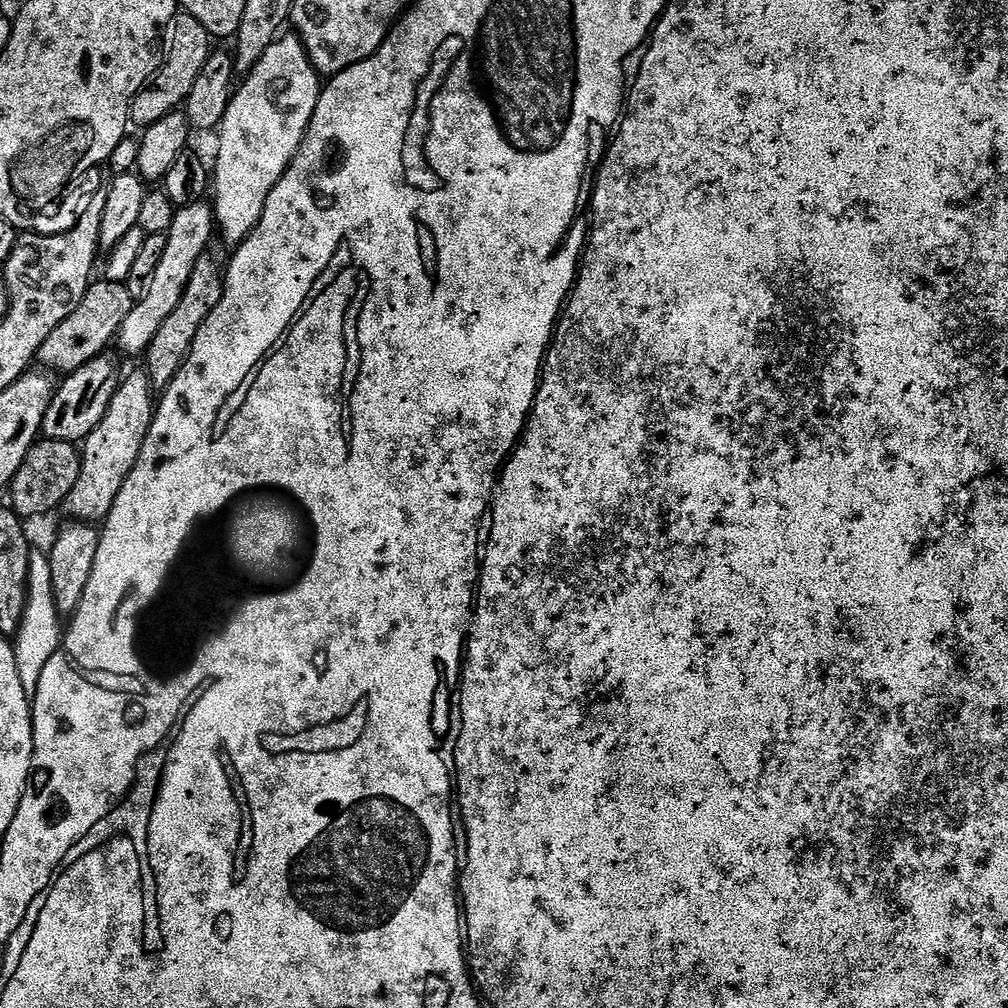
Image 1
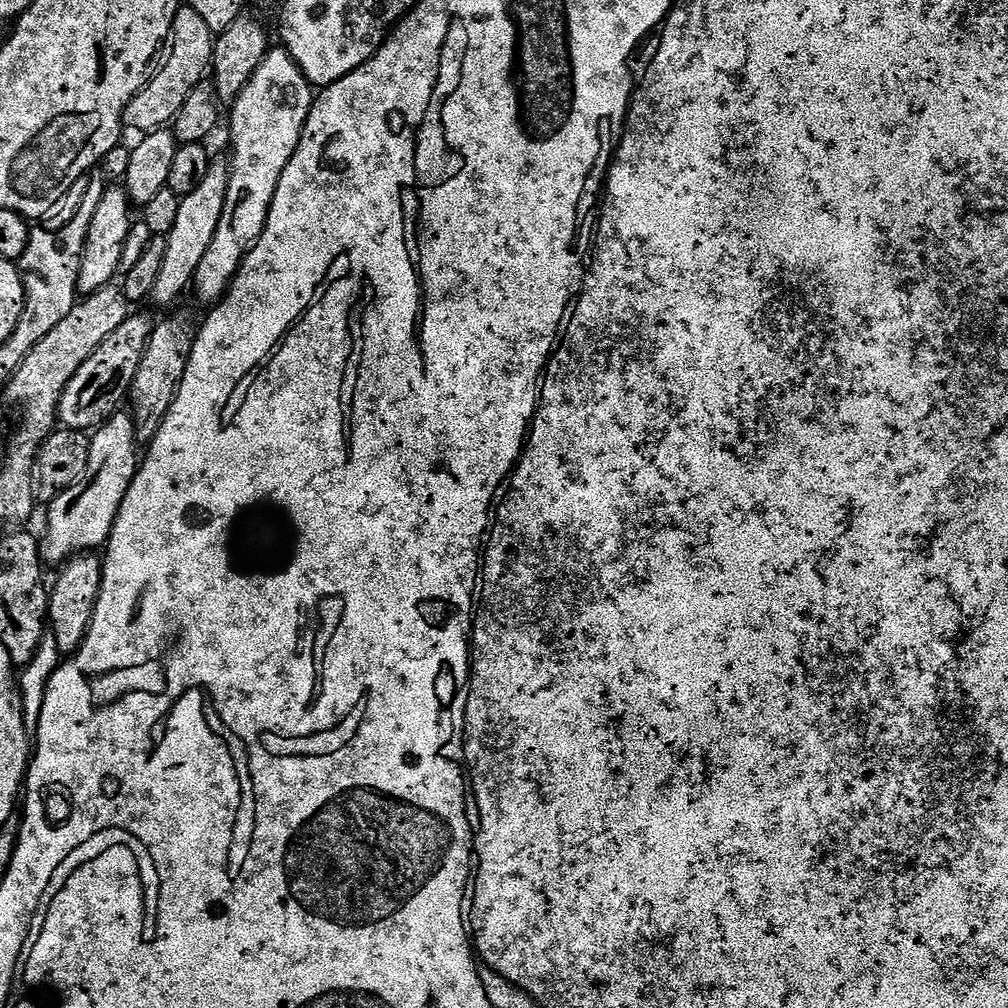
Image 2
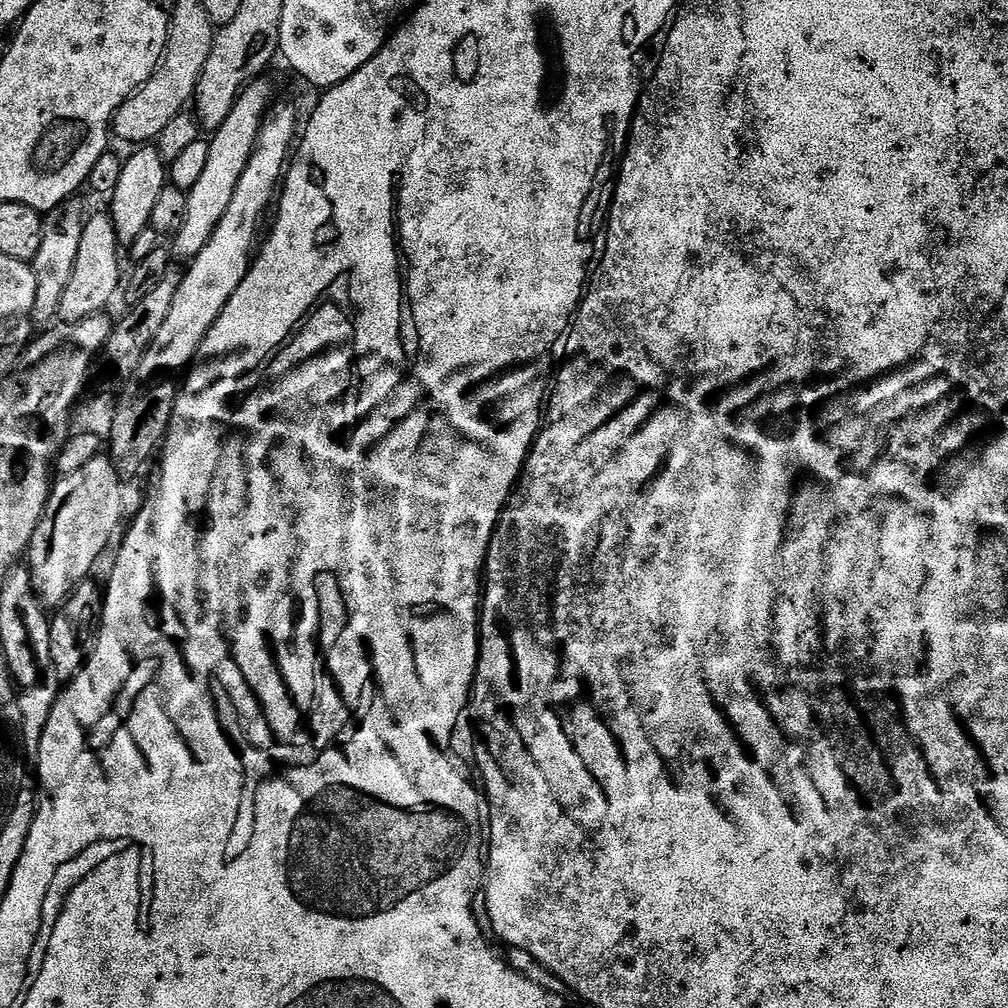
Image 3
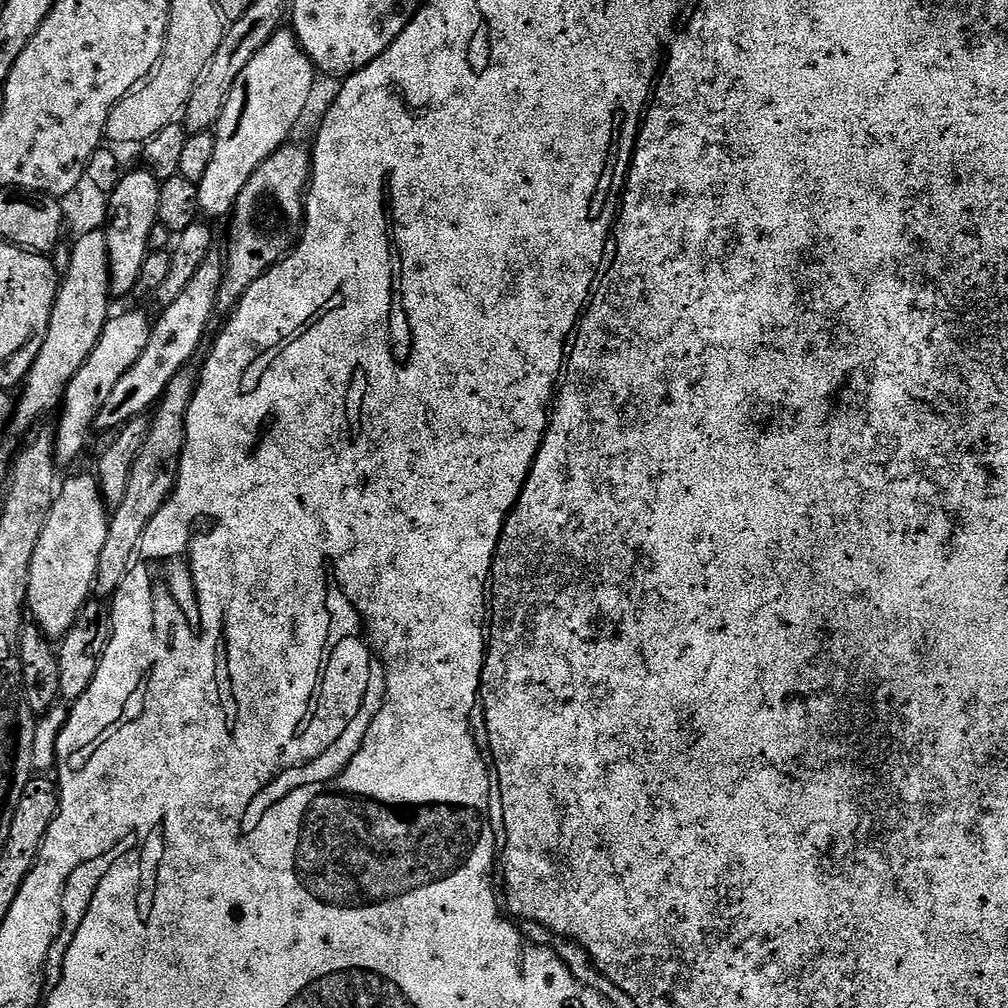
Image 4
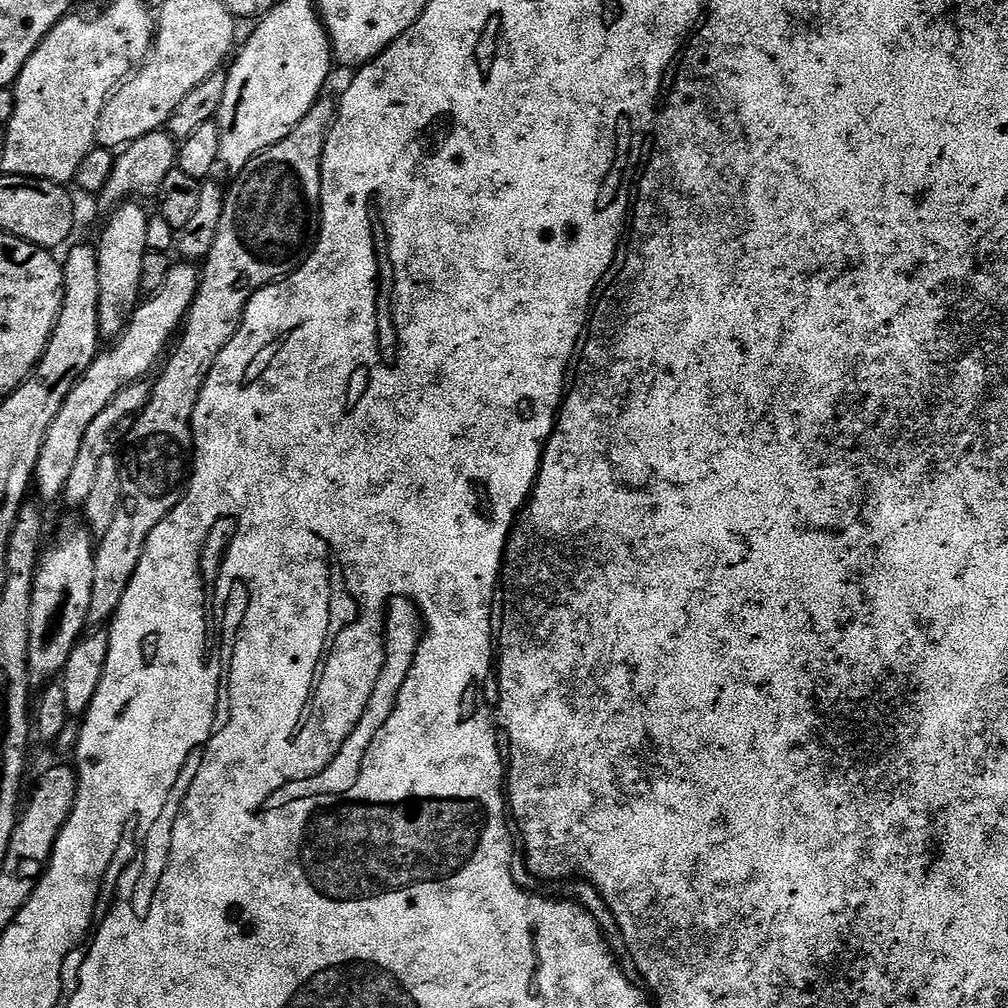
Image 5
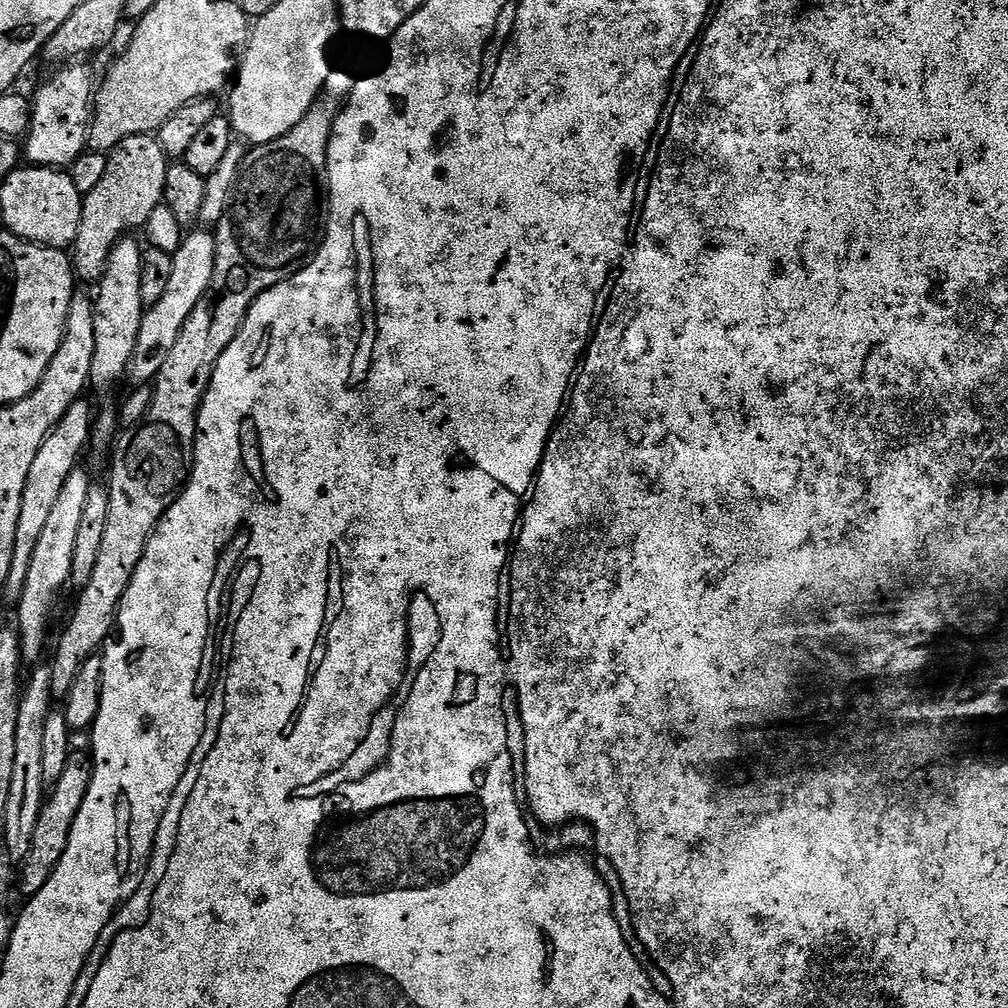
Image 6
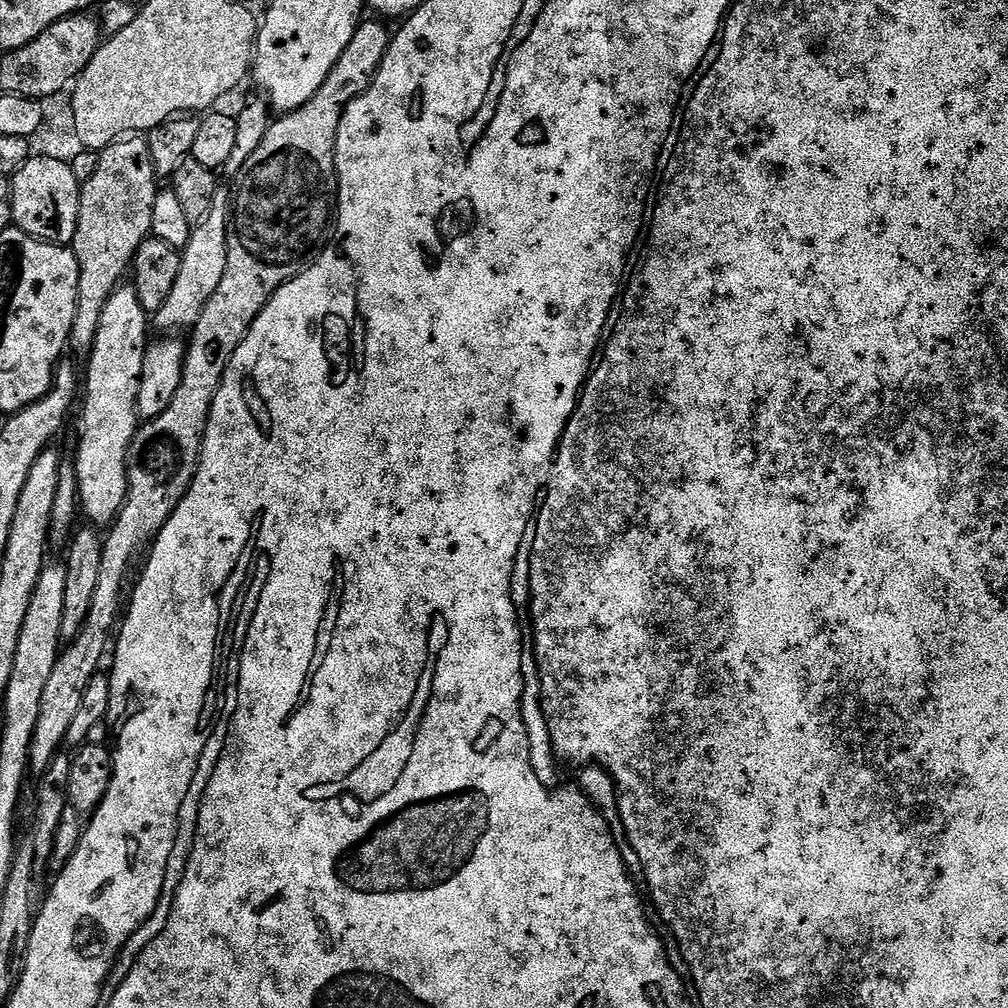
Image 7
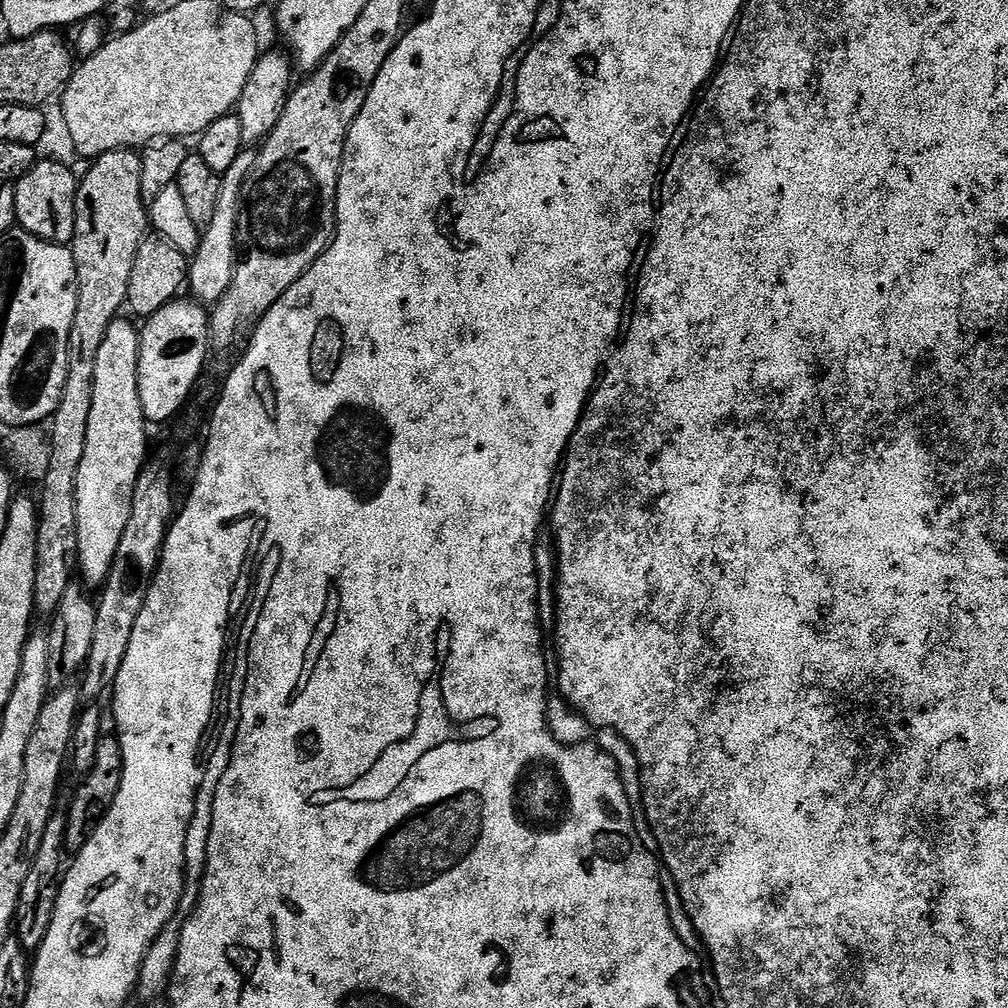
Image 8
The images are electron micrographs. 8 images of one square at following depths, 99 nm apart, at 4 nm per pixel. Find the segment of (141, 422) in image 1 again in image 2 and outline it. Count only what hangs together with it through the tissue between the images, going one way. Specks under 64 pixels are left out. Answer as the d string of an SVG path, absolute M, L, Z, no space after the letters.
M117 410L91 433L89 462L73 485L59 493L47 505L48 521L44 524L44 540L39 541L40 559L45 565L63 565L82 552L100 550L107 545L126 490L136 477L138 441L134 422L127 411Z

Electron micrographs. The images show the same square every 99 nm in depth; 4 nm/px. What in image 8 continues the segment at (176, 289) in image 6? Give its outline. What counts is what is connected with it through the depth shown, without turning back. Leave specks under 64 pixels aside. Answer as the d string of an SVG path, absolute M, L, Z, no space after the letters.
M242 151L238 154L234 166L230 166L230 170L226 170L222 174L222 194L218 198L218 210L214 213L214 219L210 221L210 226L203 229L196 255L191 257L188 266L187 287L190 292L192 288L193 294L191 293L191 295L201 305L215 305L216 301L222 298L222 294L226 294L226 290L234 278L234 270L238 259L236 223L240 213L240 191L244 185L246 174L250 174L255 161L255 151Z

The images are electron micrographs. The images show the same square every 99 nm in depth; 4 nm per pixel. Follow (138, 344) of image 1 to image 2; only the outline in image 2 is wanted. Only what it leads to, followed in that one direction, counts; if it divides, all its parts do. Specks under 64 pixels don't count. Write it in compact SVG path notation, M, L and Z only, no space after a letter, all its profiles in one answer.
M213 159L206 170L206 178L191 194L186 194L178 206L178 218L174 230L168 235L166 258L162 258L162 274L154 282L151 299L160 304L172 304L184 291L189 291L192 276L198 270L198 262L206 255L214 230L218 230L218 218L222 218L222 206L226 206L226 186L228 185L228 164Z

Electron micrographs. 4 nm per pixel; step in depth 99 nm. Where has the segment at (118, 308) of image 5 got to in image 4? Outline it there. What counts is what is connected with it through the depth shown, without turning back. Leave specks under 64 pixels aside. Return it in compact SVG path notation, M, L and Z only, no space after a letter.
M139 166L133 172L125 171L120 177L117 188L108 198L109 210L106 227L103 229L110 266L111 295L124 296L131 293L138 282L142 262L148 257L150 230L160 219L158 214L158 194L161 181L147 167Z

